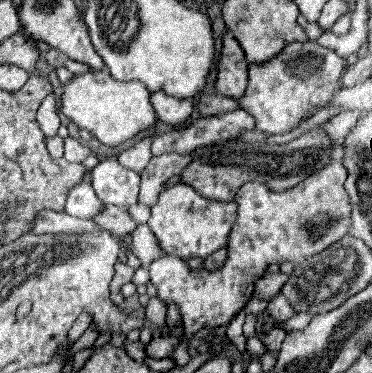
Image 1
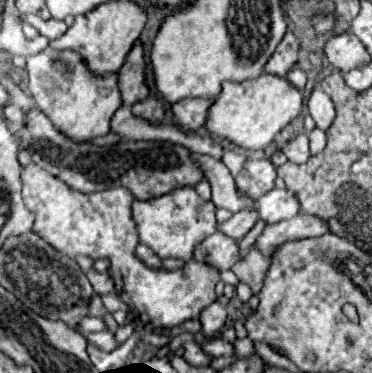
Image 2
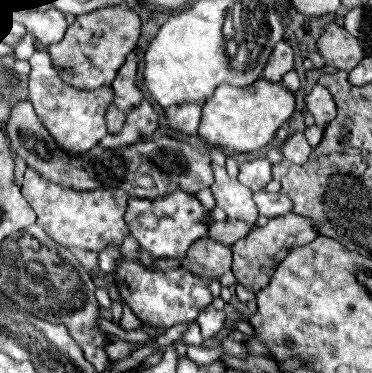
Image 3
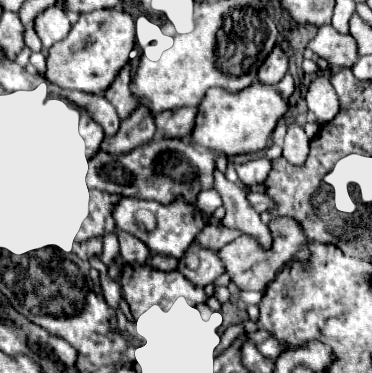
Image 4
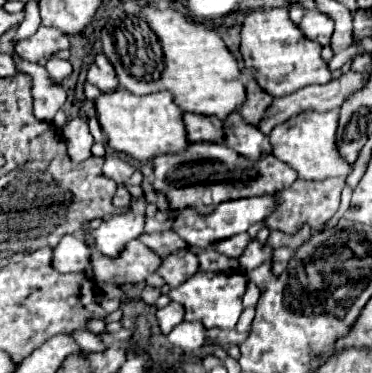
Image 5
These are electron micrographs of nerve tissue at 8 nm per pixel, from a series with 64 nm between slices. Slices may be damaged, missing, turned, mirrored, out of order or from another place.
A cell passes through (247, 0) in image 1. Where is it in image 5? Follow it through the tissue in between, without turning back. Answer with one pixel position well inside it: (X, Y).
(282, 61)

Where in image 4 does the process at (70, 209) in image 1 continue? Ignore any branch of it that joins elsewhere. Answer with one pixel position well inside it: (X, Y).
(261, 203)

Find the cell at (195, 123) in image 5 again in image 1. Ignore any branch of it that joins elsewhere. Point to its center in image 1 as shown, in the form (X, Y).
(170, 110)

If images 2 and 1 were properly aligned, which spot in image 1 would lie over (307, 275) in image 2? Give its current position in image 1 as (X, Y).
(64, 275)

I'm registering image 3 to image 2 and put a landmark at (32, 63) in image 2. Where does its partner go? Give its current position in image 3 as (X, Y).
(32, 63)

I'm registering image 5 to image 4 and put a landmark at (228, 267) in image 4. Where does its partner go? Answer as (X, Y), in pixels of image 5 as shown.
(143, 267)

